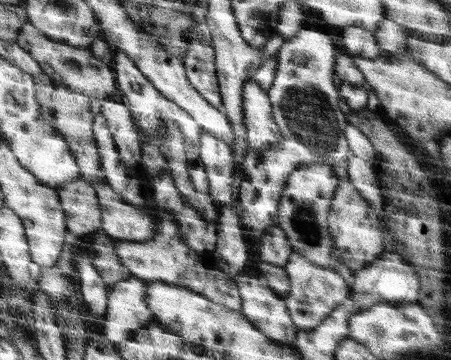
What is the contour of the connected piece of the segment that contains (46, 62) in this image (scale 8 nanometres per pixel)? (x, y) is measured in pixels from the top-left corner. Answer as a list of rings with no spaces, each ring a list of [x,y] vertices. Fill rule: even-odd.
[[[32,23],[24,25],[24,31],[20,35],[20,45],[26,51],[30,51],[42,63],[43,71],[46,74],[52,75],[54,79],[72,87],[74,91],[80,91],[80,93],[96,97],[96,99],[106,99],[116,89],[114,73],[100,59],[96,59],[90,51],[76,49],[76,47],[70,47],[66,43],[52,41],[50,37],[42,35],[42,31],[38,31]],[[76,75],[78,75],[78,79],[76,79]]]

